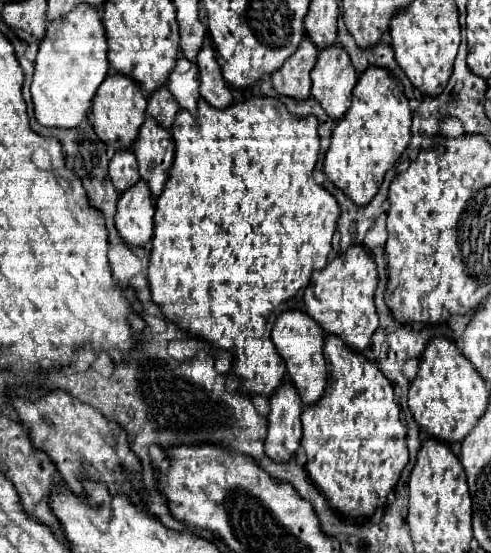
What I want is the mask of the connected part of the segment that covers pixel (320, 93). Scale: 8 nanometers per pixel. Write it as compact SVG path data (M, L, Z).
M340 44L318 52L312 68L312 98L316 98L330 118L342 118L352 102L358 74L350 66L350 56Z

